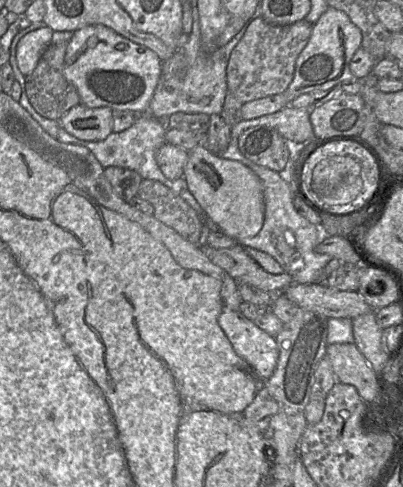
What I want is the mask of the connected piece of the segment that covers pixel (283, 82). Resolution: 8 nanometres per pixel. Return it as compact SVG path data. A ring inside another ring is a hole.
M262 16L253 19L232 50L227 69L227 90L242 104L283 93L292 81L298 55L306 46L312 24L305 18L291 25L270 24Z

